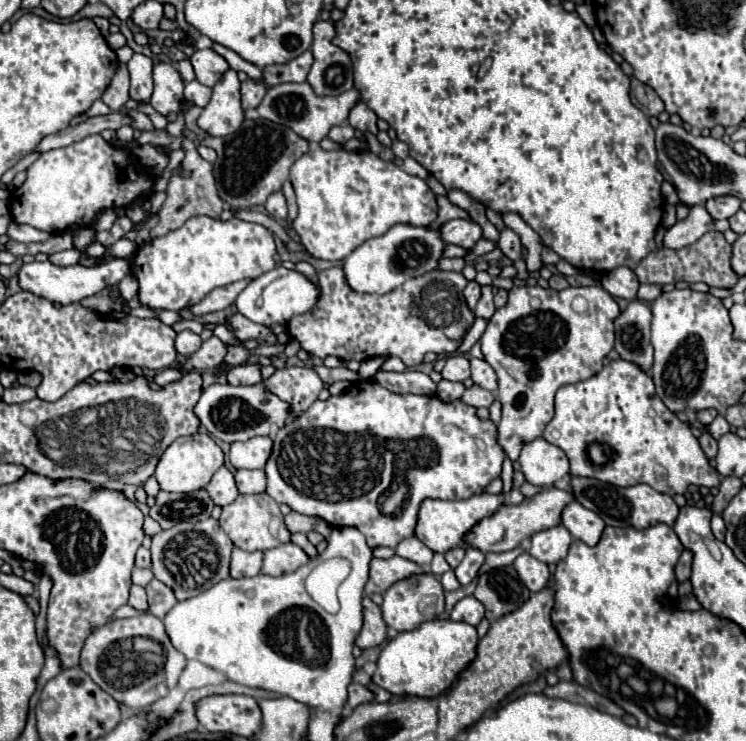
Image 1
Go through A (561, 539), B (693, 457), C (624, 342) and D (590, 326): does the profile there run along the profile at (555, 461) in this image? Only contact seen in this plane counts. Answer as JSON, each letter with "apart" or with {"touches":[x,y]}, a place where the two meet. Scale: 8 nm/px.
{"A":"apart","B":{"touches":[561,449]},"C":"apart","D":{"touches":[524,443]}}

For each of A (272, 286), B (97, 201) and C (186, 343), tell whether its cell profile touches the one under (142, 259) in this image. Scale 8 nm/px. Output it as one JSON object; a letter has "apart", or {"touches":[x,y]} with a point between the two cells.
{"A":{"touches":[263,273]},"B":"apart","C":"apart"}

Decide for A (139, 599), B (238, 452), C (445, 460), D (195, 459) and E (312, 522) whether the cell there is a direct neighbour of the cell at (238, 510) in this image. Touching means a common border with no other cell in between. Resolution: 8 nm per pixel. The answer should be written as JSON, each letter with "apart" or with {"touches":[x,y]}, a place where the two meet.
{"A":"apart","B":"apart","C":{"touches":[272,497]},"D":"apart","E":{"touches":[286,525]}}

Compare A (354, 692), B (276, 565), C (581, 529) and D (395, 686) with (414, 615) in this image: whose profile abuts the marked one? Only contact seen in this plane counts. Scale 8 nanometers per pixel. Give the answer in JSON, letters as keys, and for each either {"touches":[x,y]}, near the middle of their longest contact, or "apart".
{"A":"apart","B":"apart","C":"apart","D":{"touches":[416,625]}}

